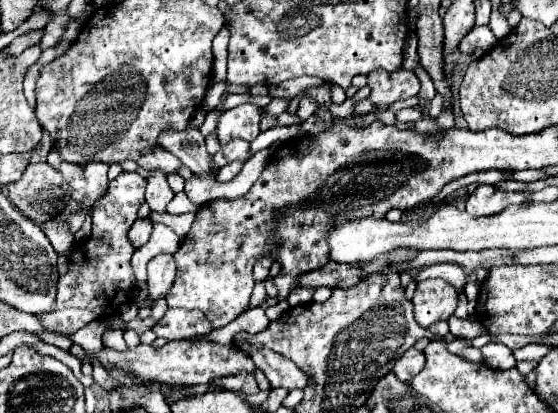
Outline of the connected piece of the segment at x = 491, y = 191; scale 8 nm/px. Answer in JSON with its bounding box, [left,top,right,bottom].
[465,184,529,216]

